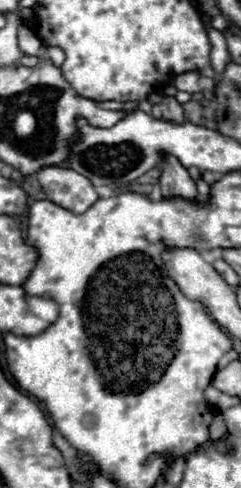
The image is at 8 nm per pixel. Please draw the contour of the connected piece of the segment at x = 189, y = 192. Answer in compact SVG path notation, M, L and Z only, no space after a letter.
M165 156L161 170L163 174L159 182L161 182L163 198L183 198L191 202L197 200L197 184L189 176L187 168L179 164L179 160L175 160L173 156Z

